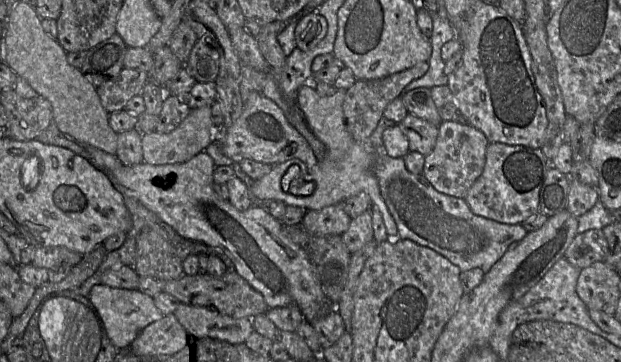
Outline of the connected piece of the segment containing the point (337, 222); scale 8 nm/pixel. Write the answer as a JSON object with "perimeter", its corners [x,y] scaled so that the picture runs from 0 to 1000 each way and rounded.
{"perimeter":[[[539,564],[514,580],[491,583],[485,624],[507,652],[551,649],[562,627],[564,597],[554,583],[552,564]]]}

